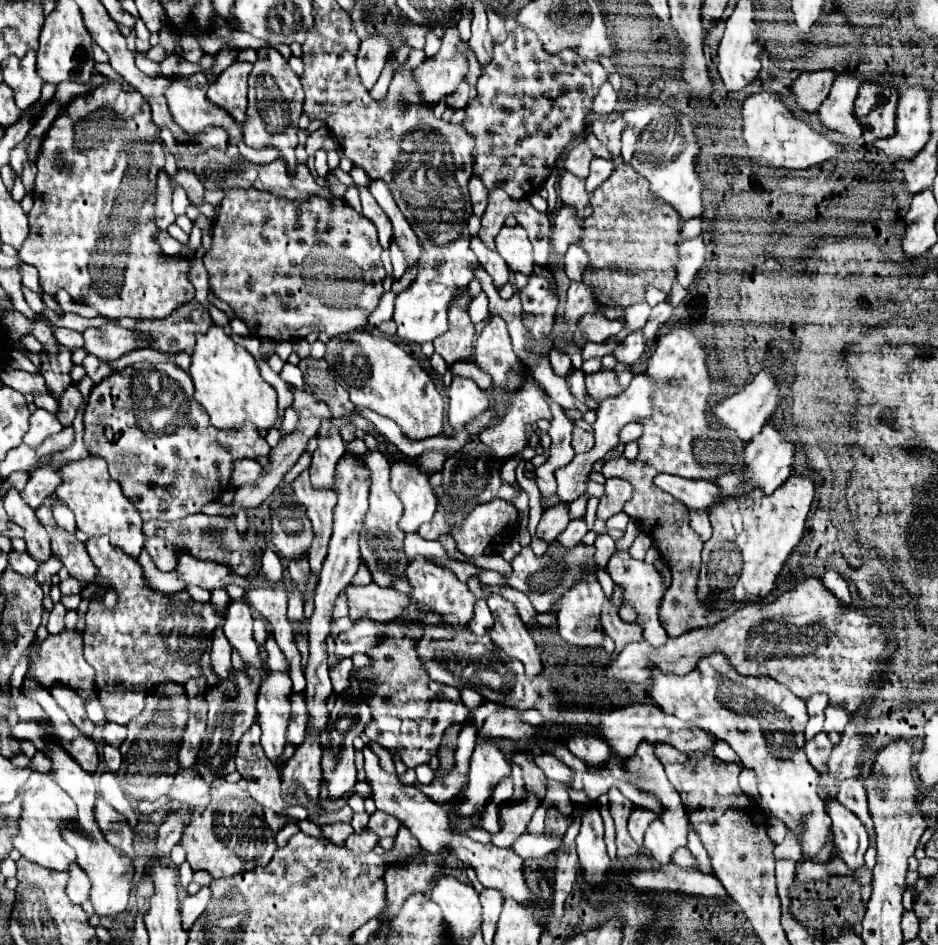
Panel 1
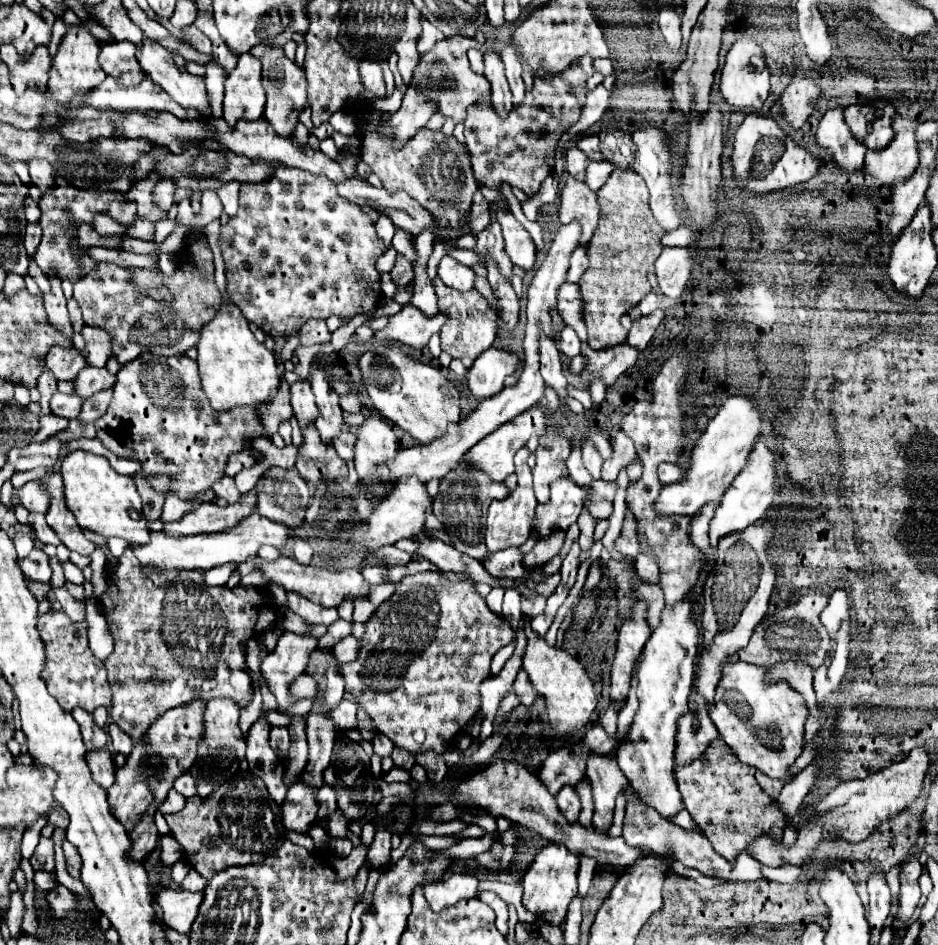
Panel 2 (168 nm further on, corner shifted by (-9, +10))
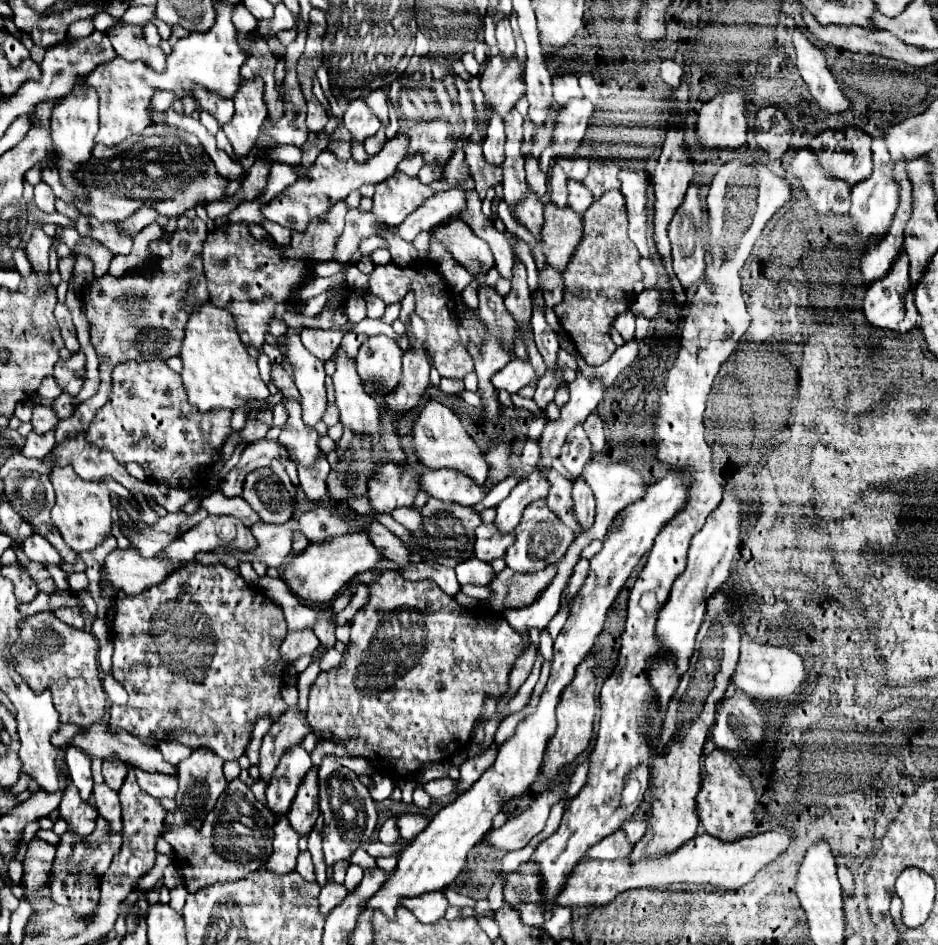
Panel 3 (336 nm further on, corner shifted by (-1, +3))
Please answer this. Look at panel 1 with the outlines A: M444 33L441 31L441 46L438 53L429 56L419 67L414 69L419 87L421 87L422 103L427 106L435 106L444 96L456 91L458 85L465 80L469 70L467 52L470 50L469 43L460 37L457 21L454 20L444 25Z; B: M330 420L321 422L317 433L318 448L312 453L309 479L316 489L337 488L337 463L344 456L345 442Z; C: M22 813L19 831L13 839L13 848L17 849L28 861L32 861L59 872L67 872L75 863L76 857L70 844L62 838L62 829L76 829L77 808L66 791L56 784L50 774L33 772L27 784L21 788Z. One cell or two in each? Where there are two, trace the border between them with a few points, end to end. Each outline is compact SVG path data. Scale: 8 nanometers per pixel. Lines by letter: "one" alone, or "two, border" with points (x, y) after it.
A: one
B: one
C: one

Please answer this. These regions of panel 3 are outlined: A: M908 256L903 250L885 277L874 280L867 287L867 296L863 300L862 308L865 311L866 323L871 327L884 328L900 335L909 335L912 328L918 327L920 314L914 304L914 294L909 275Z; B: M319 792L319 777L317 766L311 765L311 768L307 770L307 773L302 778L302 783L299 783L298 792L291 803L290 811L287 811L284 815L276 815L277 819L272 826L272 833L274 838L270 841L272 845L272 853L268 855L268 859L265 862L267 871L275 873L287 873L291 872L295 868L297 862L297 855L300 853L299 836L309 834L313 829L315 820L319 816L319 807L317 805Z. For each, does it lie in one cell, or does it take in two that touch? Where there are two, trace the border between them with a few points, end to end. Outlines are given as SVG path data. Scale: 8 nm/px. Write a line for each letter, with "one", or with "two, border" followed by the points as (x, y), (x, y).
A: one
B: two, border (285, 813), (287, 821), (300, 834)

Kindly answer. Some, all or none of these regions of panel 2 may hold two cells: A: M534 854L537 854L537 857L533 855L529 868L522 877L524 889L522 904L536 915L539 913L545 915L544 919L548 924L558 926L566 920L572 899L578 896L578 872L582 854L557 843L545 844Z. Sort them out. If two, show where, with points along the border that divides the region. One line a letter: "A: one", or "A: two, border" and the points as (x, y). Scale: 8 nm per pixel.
A: one

